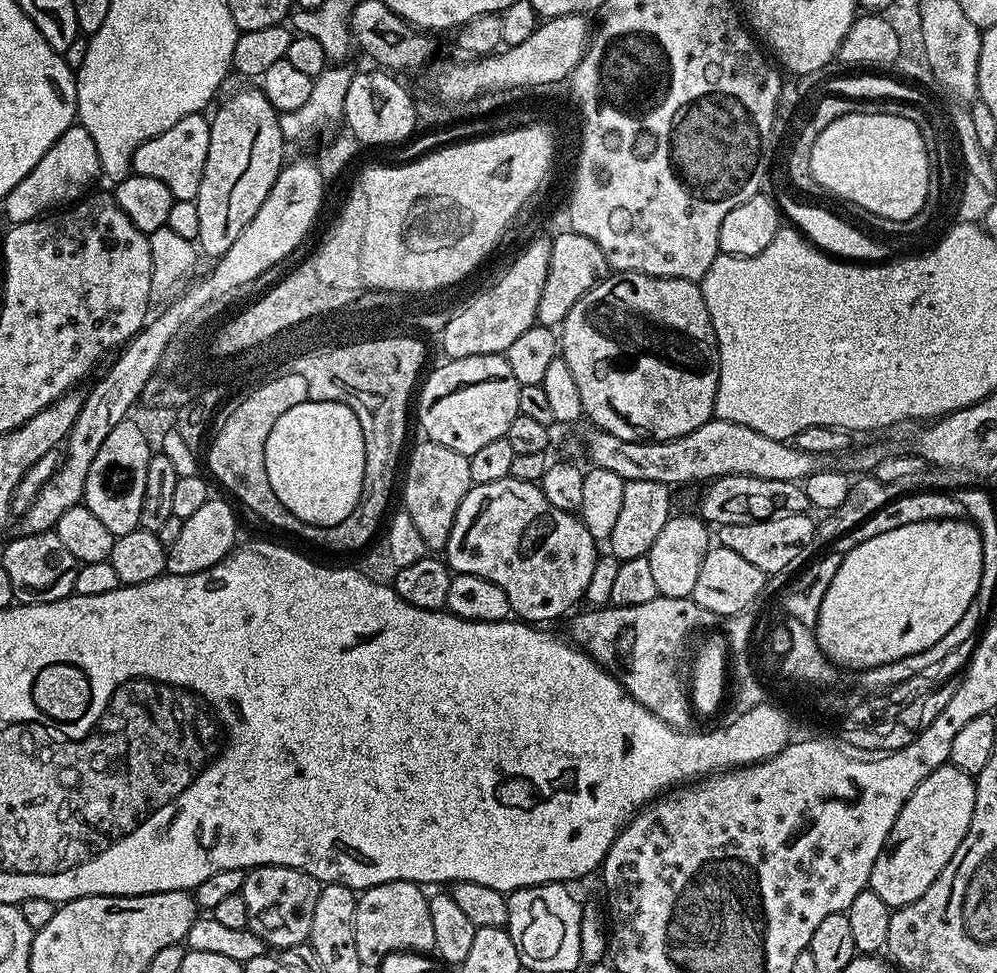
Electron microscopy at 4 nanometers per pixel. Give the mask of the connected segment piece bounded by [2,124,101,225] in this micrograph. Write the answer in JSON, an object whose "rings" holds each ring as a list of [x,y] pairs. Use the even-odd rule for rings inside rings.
{"rings":[[[79,124],[72,125],[42,156],[34,170],[26,178],[22,178],[21,182],[10,190],[10,194],[3,197],[4,214],[11,225],[39,219],[52,209],[79,199],[86,190],[84,188],[88,187],[96,176],[99,177],[100,173],[98,150],[95,149],[90,134]]]}

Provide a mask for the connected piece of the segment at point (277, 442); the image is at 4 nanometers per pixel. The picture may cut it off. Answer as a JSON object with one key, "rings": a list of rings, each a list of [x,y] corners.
{"rings":[[[309,398],[286,410],[286,414],[274,422],[274,430],[270,430],[270,438],[264,443],[264,453],[266,474],[270,477],[270,486],[274,486],[274,494],[278,494],[278,502],[302,522],[323,528],[334,526],[342,522],[342,518],[350,518],[364,494],[364,467],[370,462],[366,458],[362,426],[358,426],[358,418],[344,404]]]}

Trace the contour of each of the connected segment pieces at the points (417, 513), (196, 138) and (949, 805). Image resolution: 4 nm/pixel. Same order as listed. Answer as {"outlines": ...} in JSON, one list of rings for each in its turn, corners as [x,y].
{"outlines":[[[[425,439],[423,443],[408,456],[408,469],[404,472],[402,508],[410,514],[410,518],[414,518],[414,526],[418,526],[418,534],[422,534],[425,549],[444,550],[448,547],[458,506],[462,506],[462,498],[466,498],[473,486],[470,462],[467,456],[458,454],[458,450],[450,450],[429,439]]],[[[204,112],[178,118],[170,130],[162,130],[162,134],[142,142],[142,146],[134,150],[132,172],[146,178],[158,178],[158,182],[166,182],[166,186],[170,186],[173,200],[195,200],[210,146],[209,123],[209,117]]],[[[951,762],[934,770],[919,784],[914,794],[910,794],[910,798],[902,806],[890,830],[882,854],[878,854],[878,862],[874,862],[874,870],[870,870],[868,879],[868,888],[874,894],[878,894],[878,898],[882,898],[887,908],[895,910],[922,898],[922,894],[930,890],[934,878],[938,878],[938,874],[946,870],[946,862],[954,858],[954,850],[962,846],[962,838],[966,838],[966,830],[970,830],[970,818],[974,814],[975,797],[975,779],[970,774],[958,770]]]]}

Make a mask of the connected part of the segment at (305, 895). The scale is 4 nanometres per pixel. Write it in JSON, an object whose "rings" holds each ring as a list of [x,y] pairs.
{"rings":[[[262,864],[251,869],[244,878],[243,895],[246,898],[248,927],[272,950],[298,946],[308,940],[314,926],[314,906],[318,903],[321,881],[297,868],[277,864]]]}

